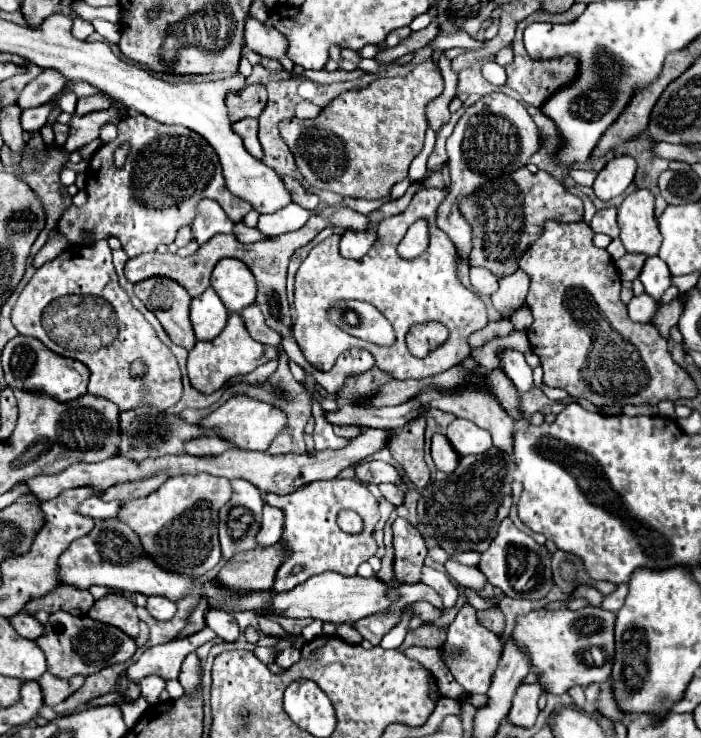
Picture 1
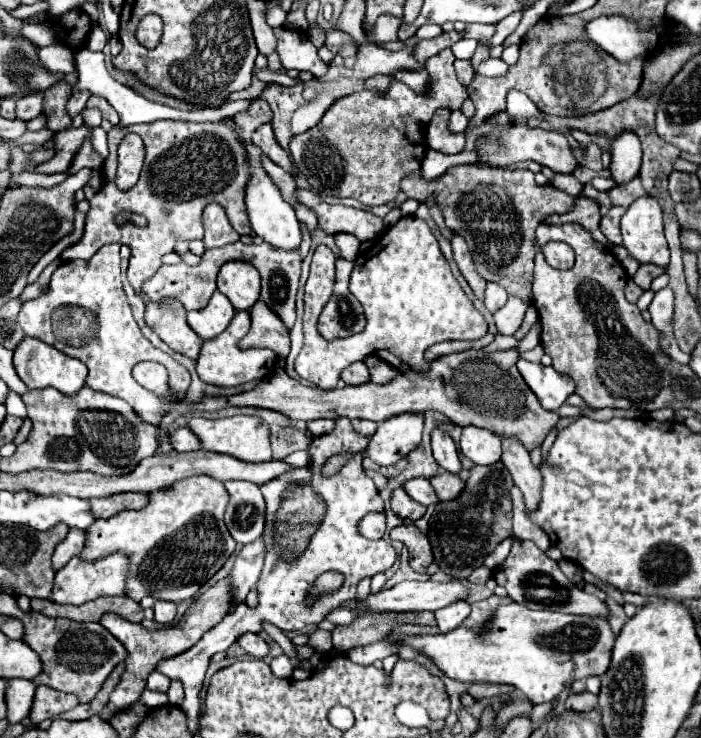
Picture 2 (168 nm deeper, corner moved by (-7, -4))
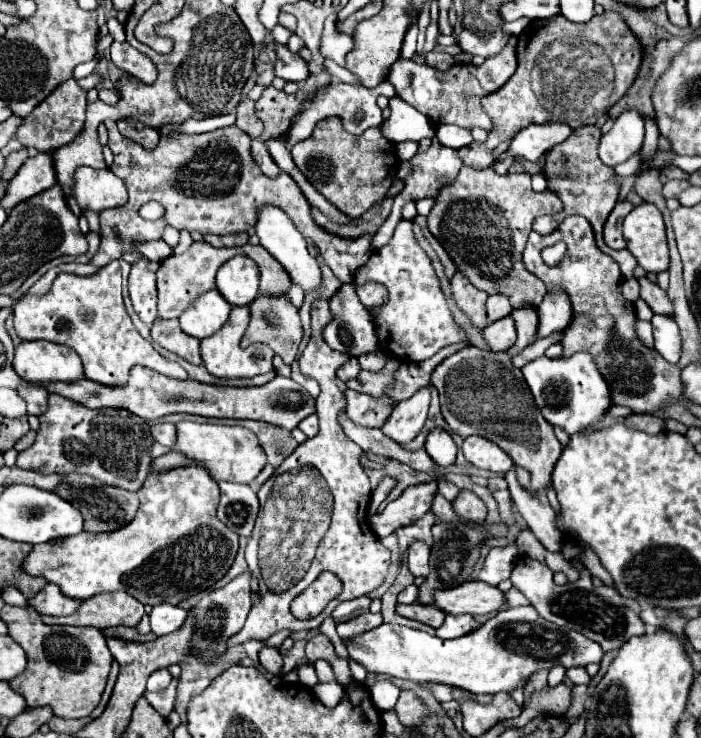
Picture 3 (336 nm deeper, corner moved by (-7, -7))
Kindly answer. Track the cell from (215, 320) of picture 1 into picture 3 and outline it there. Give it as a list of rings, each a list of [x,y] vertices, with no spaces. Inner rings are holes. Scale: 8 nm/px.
[[[211,289],[199,295],[199,299],[195,299],[195,303],[187,307],[187,311],[183,311],[179,323],[187,335],[205,339],[223,327],[229,311],[231,305],[223,299],[223,295],[217,289]]]

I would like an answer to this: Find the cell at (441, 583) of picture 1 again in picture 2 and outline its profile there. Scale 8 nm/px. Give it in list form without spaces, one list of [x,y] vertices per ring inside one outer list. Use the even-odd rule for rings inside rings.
[[[457,600],[455,604],[449,604],[447,608],[441,608],[439,612],[435,612],[439,630],[443,634],[455,630],[469,616],[469,612],[471,612],[471,606],[465,600]]]

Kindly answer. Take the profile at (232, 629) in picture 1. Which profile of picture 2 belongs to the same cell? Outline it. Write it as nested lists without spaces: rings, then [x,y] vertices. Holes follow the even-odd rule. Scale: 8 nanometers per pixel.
[[[251,632],[239,636],[237,644],[239,644],[249,656],[255,656],[255,658],[263,658],[263,656],[269,652],[267,642],[265,642],[263,638],[259,638],[257,634],[251,634]]]

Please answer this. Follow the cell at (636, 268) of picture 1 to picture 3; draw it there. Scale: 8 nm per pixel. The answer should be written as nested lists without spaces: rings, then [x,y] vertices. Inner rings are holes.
[[[641,277],[639,283],[641,283],[641,295],[639,297],[653,309],[653,313],[657,313],[657,315],[673,315],[671,301],[669,301],[667,293],[657,283],[651,283],[647,277]]]

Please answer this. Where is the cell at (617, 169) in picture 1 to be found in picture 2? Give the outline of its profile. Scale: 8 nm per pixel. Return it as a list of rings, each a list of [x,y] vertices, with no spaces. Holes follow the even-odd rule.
[[[623,132],[613,140],[611,150],[611,178],[623,186],[639,176],[641,168],[641,142],[633,132]]]

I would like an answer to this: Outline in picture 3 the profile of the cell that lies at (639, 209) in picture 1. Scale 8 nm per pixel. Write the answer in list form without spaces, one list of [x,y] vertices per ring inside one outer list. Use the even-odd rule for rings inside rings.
[[[651,203],[637,205],[623,223],[627,249],[635,255],[637,263],[651,273],[667,271],[669,247],[665,237],[665,223],[661,211]]]

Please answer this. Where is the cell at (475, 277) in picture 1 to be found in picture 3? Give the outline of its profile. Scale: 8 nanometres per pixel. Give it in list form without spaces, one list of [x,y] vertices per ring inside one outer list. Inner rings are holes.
[[[491,295],[487,299],[489,321],[499,321],[499,319],[507,317],[511,311],[513,311],[513,307],[511,307],[511,303],[509,303],[507,297],[503,297],[503,295]]]

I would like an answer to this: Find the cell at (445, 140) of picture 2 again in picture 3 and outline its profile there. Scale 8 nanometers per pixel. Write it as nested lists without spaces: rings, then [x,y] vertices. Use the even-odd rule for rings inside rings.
[[[433,139],[429,151],[425,151],[425,153],[415,153],[415,157],[409,159],[409,165],[411,165],[411,173],[405,177],[405,189],[395,197],[391,215],[389,215],[387,221],[379,227],[379,231],[375,233],[375,237],[373,237],[373,241],[371,241],[375,249],[387,245],[387,241],[391,239],[391,235],[393,235],[393,231],[395,231],[395,225],[401,221],[401,207],[403,207],[407,201],[417,201],[417,199],[423,199],[423,197],[437,197],[443,187],[447,187],[447,185],[451,185],[451,183],[455,181],[455,175],[457,175],[459,169],[461,169],[461,159],[457,157],[457,151],[455,151],[455,149],[443,147],[437,139]]]

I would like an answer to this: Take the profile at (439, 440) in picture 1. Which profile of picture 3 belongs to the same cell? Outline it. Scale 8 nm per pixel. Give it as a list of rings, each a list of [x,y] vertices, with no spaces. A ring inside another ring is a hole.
[[[431,429],[425,441],[425,449],[429,453],[429,457],[439,463],[439,465],[453,465],[455,463],[455,455],[457,455],[457,445],[451,437],[449,431],[445,429]]]

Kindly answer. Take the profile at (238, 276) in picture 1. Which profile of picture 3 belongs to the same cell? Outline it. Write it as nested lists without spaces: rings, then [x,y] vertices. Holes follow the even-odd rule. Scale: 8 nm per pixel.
[[[245,255],[225,261],[217,271],[217,289],[233,305],[249,305],[259,295],[257,263]]]

